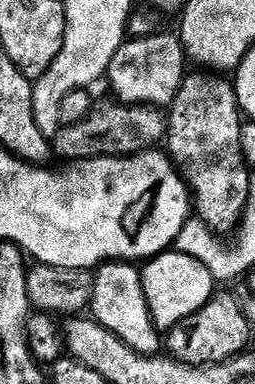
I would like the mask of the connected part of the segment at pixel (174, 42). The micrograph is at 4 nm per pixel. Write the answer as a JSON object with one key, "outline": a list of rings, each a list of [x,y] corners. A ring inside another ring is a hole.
{"outline":[[[153,34],[139,38],[125,39],[124,45],[114,54],[110,66],[106,69],[107,83],[112,83],[111,94],[117,101],[129,105],[155,105],[168,106],[175,100],[178,90],[184,82],[186,75],[186,53],[179,35],[160,36]]]}

